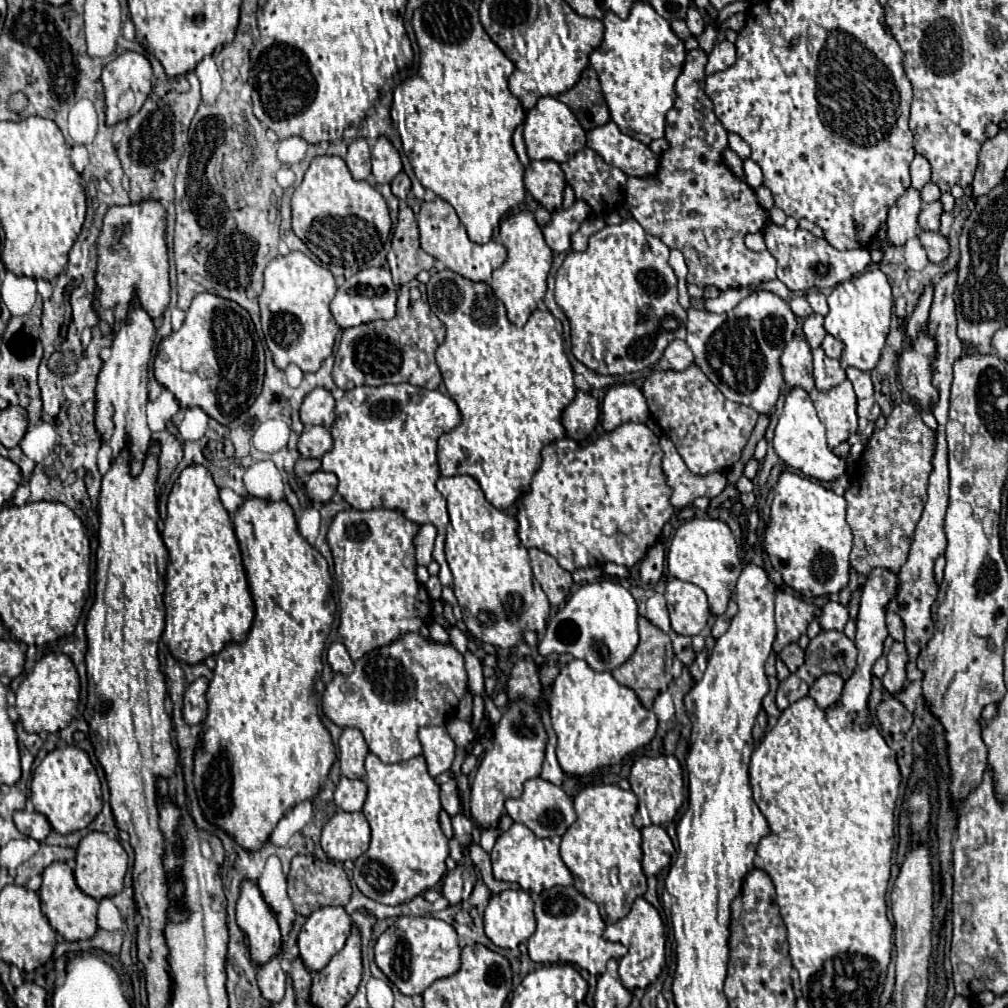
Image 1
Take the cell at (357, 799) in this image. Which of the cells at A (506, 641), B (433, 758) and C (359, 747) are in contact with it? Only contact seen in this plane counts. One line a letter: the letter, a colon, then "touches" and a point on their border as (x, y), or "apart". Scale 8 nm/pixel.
A: apart
B: apart
C: touches (351, 778)

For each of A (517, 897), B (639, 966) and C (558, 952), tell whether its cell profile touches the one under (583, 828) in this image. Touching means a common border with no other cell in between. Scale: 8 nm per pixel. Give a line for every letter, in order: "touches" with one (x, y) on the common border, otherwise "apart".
A: apart
B: touches (626, 913)
C: touches (592, 902)

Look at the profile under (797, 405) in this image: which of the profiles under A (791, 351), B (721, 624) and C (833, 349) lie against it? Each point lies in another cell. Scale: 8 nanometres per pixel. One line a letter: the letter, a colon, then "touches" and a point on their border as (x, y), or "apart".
A: touches (802, 388)
B: apart
C: apart

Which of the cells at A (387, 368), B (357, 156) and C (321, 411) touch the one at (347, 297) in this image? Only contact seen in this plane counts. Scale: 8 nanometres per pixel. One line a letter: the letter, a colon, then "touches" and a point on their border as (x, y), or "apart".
A: touches (378, 319)
B: apart
C: apart

